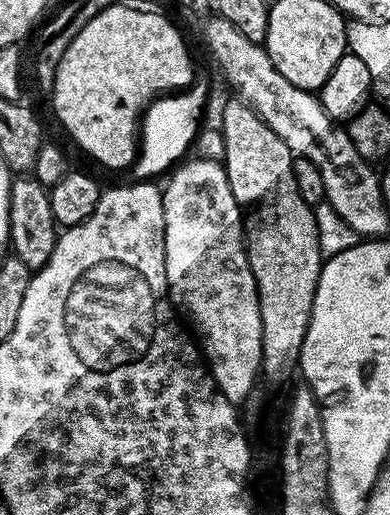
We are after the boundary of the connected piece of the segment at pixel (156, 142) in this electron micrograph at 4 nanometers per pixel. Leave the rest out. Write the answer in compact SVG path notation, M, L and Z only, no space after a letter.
M198 78L193 81L190 88L161 97L147 109L142 132L142 145L132 170L135 179L154 178L154 175L164 171L167 167L167 170L173 167L182 158L180 156L186 150L189 151L200 128L198 122L207 92L207 84Z

